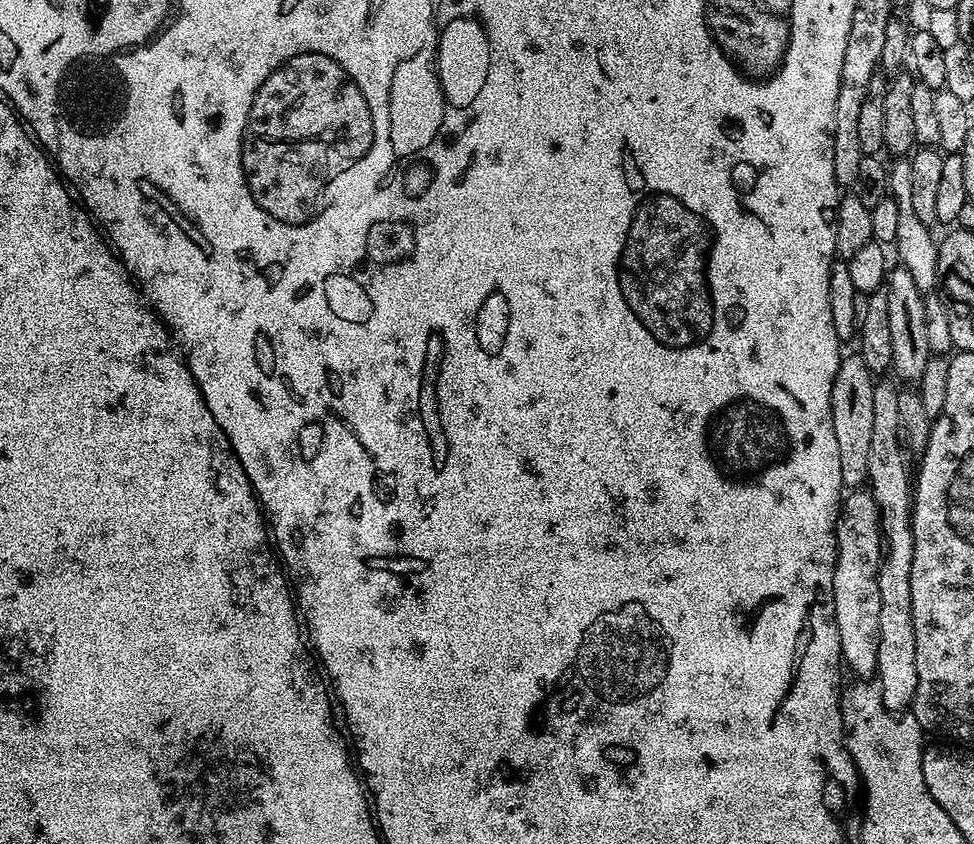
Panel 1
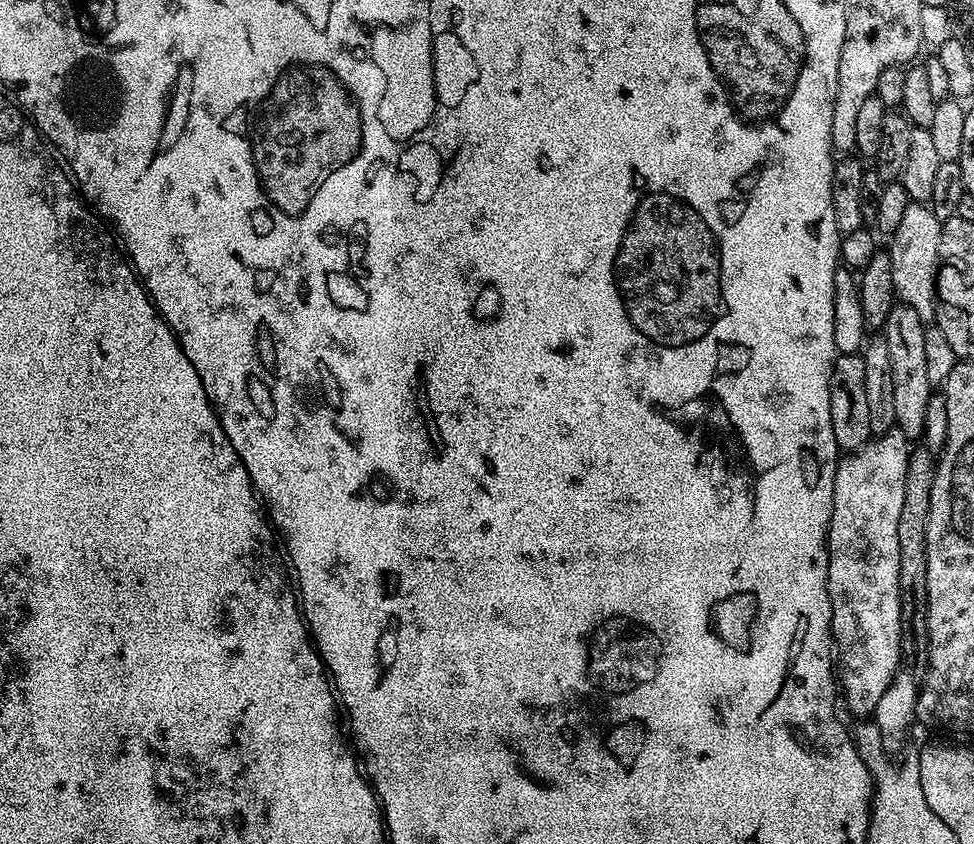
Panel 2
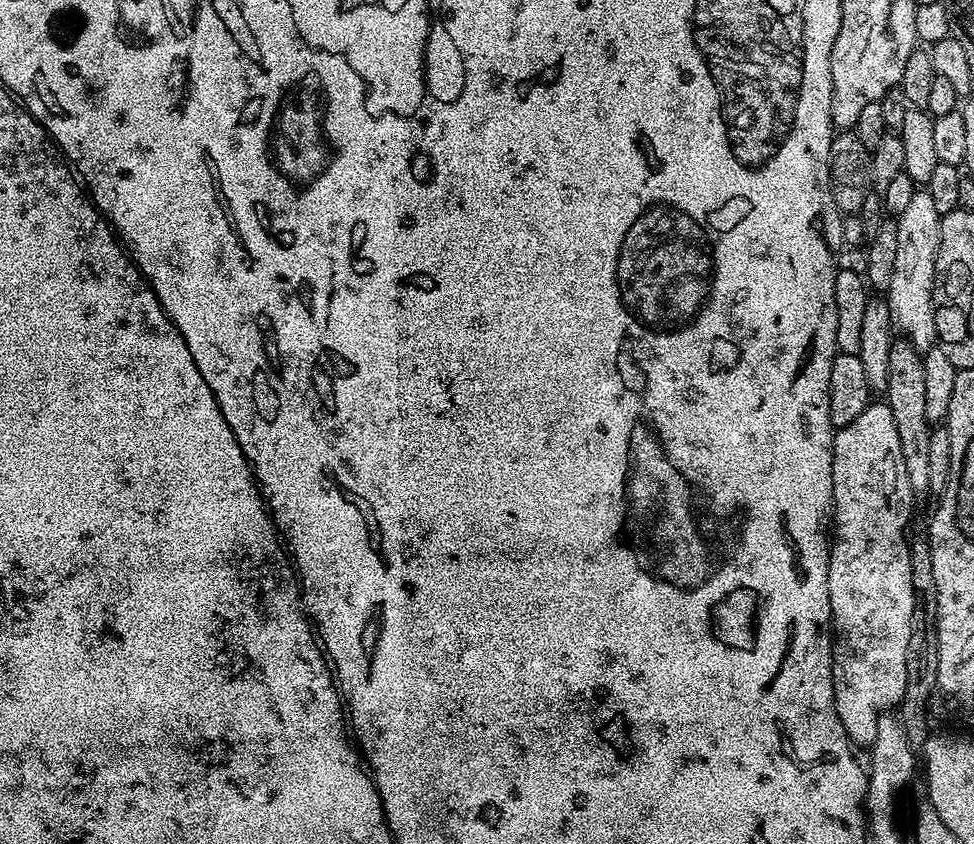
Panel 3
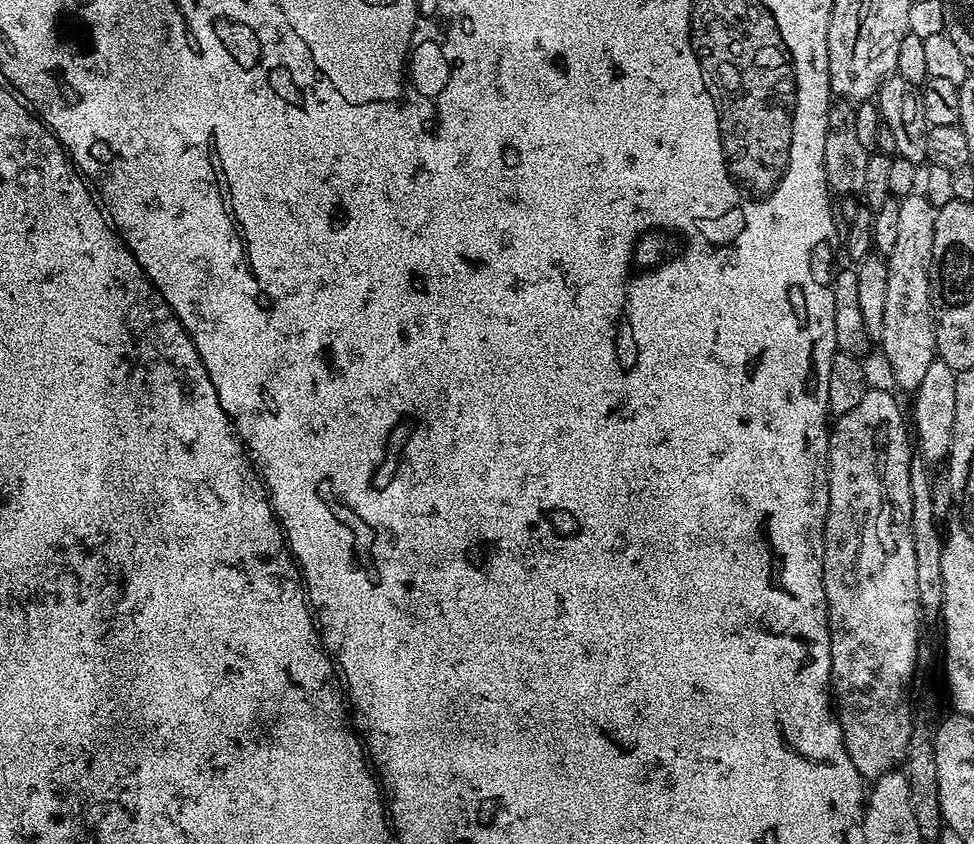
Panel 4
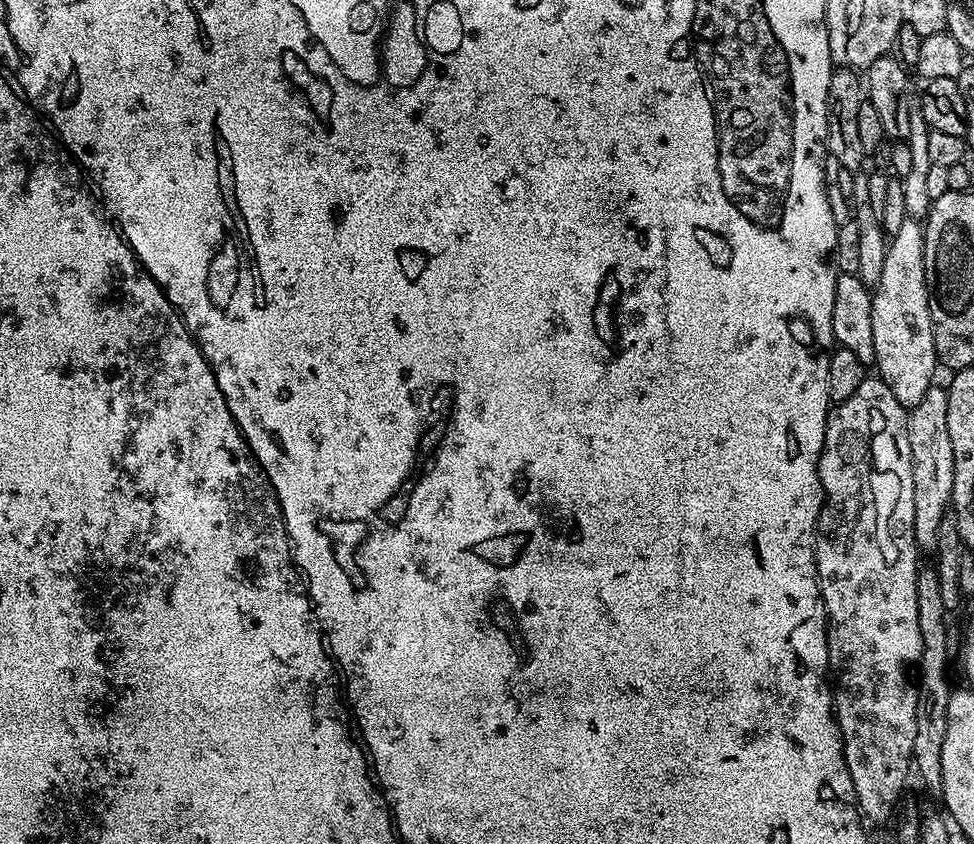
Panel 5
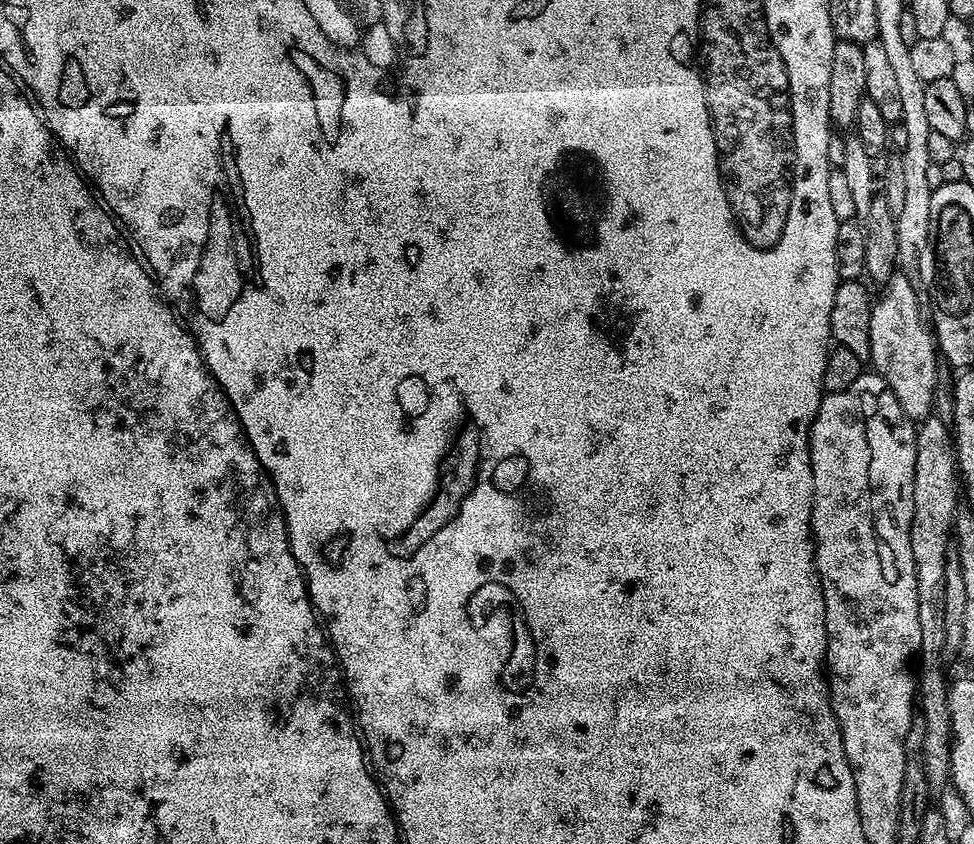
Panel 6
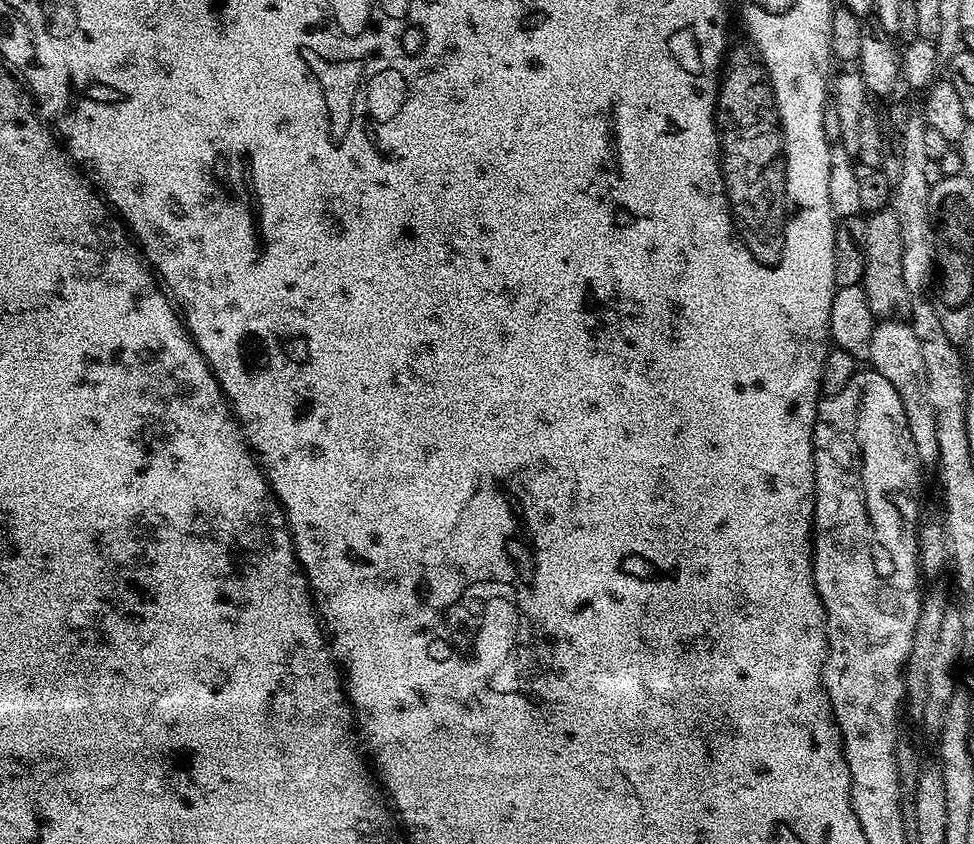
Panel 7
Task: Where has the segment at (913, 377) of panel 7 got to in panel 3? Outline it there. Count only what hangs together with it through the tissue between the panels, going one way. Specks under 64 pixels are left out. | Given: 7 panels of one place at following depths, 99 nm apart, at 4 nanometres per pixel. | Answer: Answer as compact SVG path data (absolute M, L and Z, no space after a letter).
M917 190L914 199L906 205L906 210L902 210L896 220L898 254L894 258L894 275L890 277L886 299L895 331L921 354L929 348L937 347L932 287L940 241L940 218L934 207L934 198L930 198L926 190Z

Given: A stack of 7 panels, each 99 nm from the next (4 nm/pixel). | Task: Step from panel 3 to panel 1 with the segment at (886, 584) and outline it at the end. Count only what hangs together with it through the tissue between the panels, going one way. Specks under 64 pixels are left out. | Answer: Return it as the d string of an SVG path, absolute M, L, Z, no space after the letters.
M852 490L843 497L840 515L836 518L836 569L834 570L834 618L836 619L836 629L838 630L838 642L840 643L840 654L843 663L852 672L857 672L857 677L868 678L876 671L876 663L878 662L878 606L880 599L878 598L878 570L880 569L880 558L882 555L882 541L880 538L880 511L876 505L871 491L868 490Z

